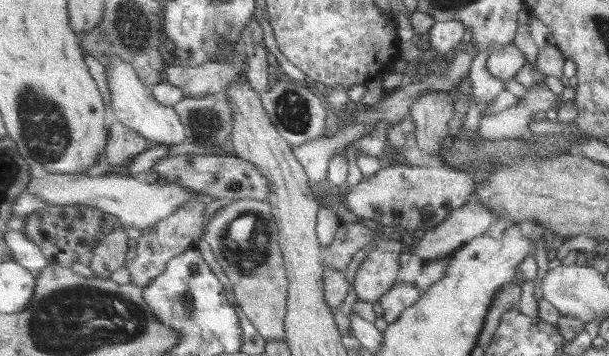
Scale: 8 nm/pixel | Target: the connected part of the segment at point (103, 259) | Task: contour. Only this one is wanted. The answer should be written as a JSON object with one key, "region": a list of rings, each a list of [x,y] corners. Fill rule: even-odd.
{"region":[[[119,222],[116,228],[108,232],[99,246],[93,250],[94,257],[89,267],[103,279],[110,279],[117,270],[121,270],[127,264],[131,238],[125,232],[125,227]]]}

